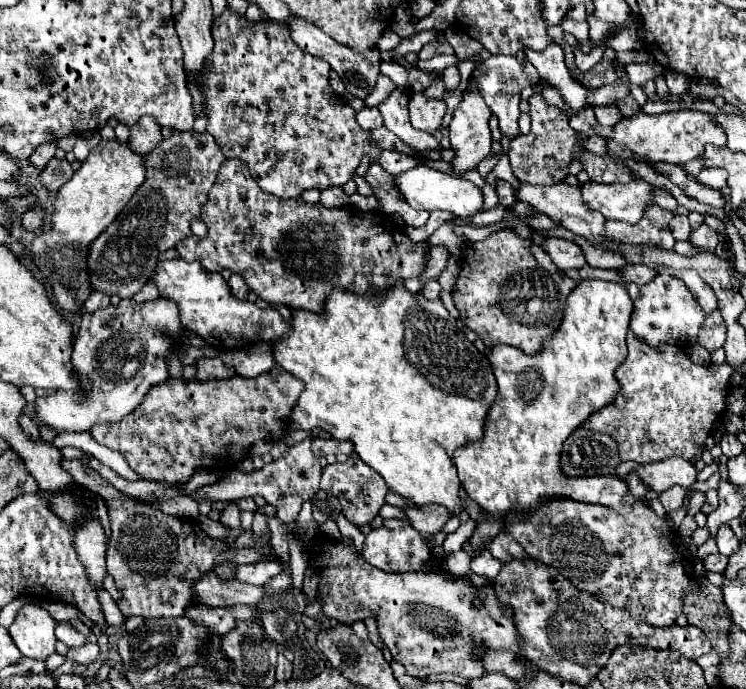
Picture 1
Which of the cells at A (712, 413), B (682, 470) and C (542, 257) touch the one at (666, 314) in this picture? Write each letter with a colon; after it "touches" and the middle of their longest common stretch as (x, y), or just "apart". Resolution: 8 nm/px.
A: touches (654, 348)
B: apart
C: apart

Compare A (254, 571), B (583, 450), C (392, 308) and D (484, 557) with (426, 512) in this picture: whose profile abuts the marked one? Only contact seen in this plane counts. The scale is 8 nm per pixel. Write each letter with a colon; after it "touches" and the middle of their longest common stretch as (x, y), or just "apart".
A: apart
B: apart
C: touches (434, 503)
D: apart

